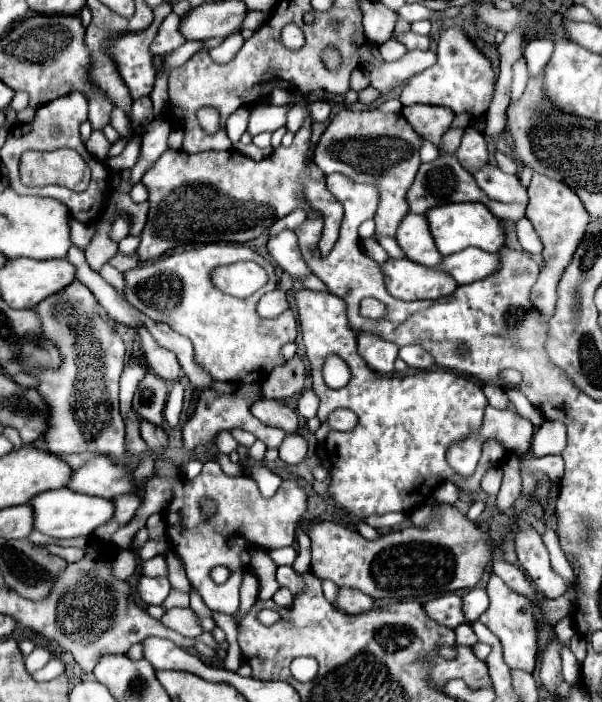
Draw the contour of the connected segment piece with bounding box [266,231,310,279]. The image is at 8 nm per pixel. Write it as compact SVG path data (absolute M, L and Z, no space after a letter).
M294 231L276 233L274 237L268 239L268 245L266 245L266 247L268 247L268 253L274 257L274 261L276 261L286 273L290 273L294 279L310 273L310 269L306 267L302 255L300 255L298 241L296 241Z

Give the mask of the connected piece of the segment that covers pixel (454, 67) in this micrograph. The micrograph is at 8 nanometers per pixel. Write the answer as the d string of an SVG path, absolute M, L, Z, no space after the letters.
M452 25L440 33L438 61L432 67L424 69L422 73L412 75L408 83L402 87L398 99L402 105L414 105L414 103L438 105L448 107L454 113L470 113L474 119L480 119L492 103L494 87L496 87L496 73L490 59L472 43L472 39L460 25Z

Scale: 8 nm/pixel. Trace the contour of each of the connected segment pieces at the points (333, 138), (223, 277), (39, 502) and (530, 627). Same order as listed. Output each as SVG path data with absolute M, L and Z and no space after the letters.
M342 109L322 133L322 139L318 143L318 167L326 175L338 171L354 181L378 185L380 205L374 215L376 235L394 237L398 223L408 213L408 203L404 197L420 165L418 149L420 137L402 113L384 113L380 109Z
M242 261L242 263L230 263L214 269L210 273L214 287L218 287L222 293L230 293L232 297L246 299L252 293L256 293L266 281L266 271L254 263L254 261Z
M66 487L38 493L34 495L34 499L30 499L30 505L34 509L34 529L38 529L44 535L56 537L56 539L88 537L94 533L98 525L104 525L114 513L112 501L102 499L102 497L90 497L84 493L74 493Z
M490 575L486 591L490 597L490 607L482 613L482 617L478 621L484 623L500 639L502 649L504 649L504 663L510 669L520 669L520 671L532 673L534 663L536 663L536 619L534 619L532 603L526 597L522 597L520 593L514 593L496 575Z

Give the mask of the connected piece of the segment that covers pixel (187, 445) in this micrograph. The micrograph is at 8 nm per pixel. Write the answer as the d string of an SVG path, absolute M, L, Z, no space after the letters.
M246 383L246 385L240 385L234 393L230 395L218 395L214 391L204 391L200 401L198 401L198 407L196 407L196 413L186 421L184 429L182 429L182 435L184 435L184 449L186 451L194 451L198 445L212 445L216 441L216 435L220 431L230 431L230 429L244 429L244 431L250 431L256 435L256 439L264 441L268 449L278 449L282 445L282 441L290 435L290 433L282 433L282 429L274 429L274 427L266 427L262 425L252 413L250 413L250 403L254 397L260 397L262 395L262 387L256 385L256 383Z

